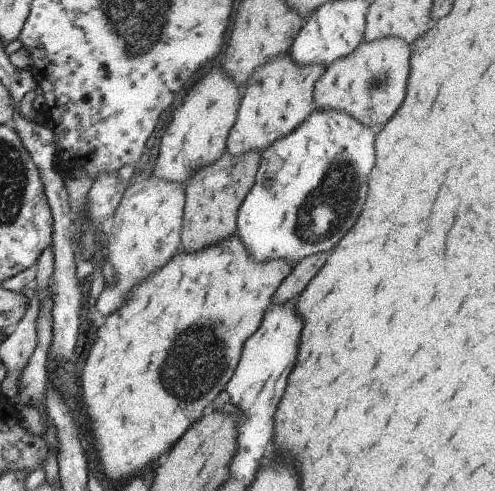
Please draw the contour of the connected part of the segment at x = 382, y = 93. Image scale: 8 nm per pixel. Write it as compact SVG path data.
M383 38L365 43L347 57L337 58L326 66L315 82L313 108L317 111L338 111L362 126L383 126L399 108L405 94L409 48L399 38Z

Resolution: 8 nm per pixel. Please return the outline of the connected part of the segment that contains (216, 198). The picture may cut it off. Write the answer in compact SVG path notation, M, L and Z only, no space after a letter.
M224 150L224 154L213 165L190 177L183 186L184 210L180 229L180 250L183 253L195 253L220 244L235 233L239 206L254 184L259 162L259 151L233 157Z

